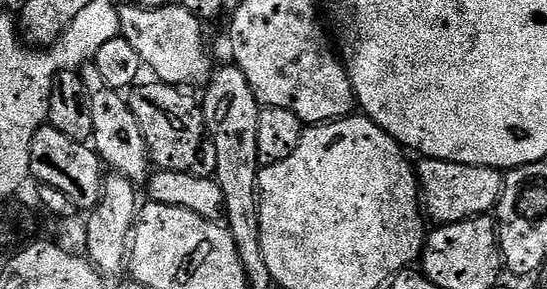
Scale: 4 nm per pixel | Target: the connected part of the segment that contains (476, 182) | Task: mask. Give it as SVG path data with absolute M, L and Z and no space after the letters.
M432 157L420 162L420 165L417 165L417 180L421 205L426 216L430 220L432 217L435 223L452 225L458 221L467 221L471 217L482 217L498 206L499 196L503 194L504 178L500 170L438 161Z

